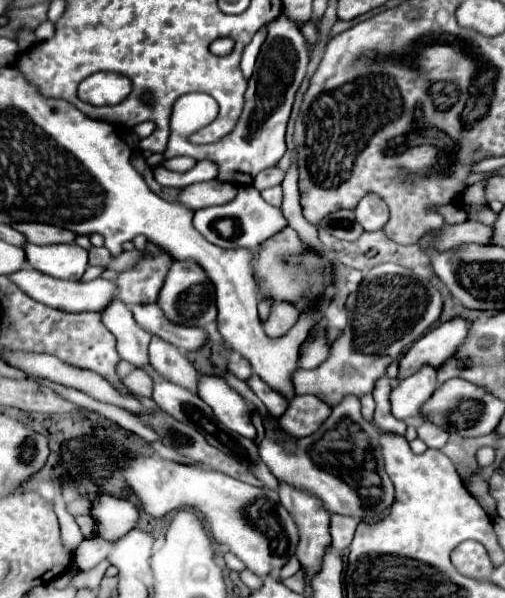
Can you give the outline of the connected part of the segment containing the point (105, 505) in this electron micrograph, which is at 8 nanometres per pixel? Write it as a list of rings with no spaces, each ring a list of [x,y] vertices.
[[[98,495],[98,503],[92,507],[92,517],[98,523],[98,535],[102,539],[120,539],[120,535],[126,535],[130,529],[134,529],[138,515],[140,511],[136,509],[134,503],[122,501],[110,495]]]

